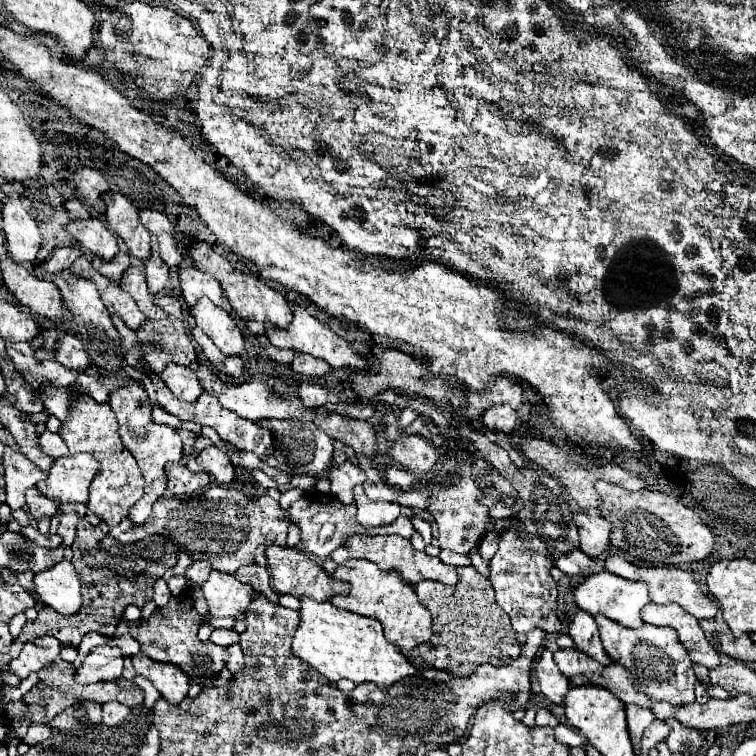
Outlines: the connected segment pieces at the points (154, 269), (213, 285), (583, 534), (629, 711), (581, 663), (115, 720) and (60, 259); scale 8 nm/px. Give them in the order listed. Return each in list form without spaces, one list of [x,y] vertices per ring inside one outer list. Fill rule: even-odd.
[[[156,239],[152,241],[152,249],[150,249],[150,259],[146,261],[144,265],[144,271],[146,271],[146,281],[148,281],[148,289],[152,295],[160,293],[164,287],[166,287],[166,281],[168,281],[168,275],[170,275],[170,267],[160,259],[158,255],[158,243]]]
[[[182,267],[178,275],[180,275],[182,297],[188,307],[192,307],[200,297],[208,297],[214,305],[222,305],[222,301],[224,301],[222,289],[212,275],[202,273],[194,267]]]
[[[574,513],[574,523],[580,533],[580,551],[588,557],[598,557],[606,547],[610,547],[610,523],[600,515],[586,515]]]
[[[626,705],[626,717],[628,717],[628,731],[632,745],[636,749],[636,755],[640,751],[640,739],[644,729],[654,721],[654,713],[650,709],[640,709],[636,705]]]
[[[570,647],[570,649],[558,649],[554,653],[554,661],[556,665],[560,667],[560,671],[566,675],[566,677],[572,677],[572,675],[582,675],[588,671],[588,665],[590,665],[590,657],[584,655],[582,651]]]
[[[116,701],[104,703],[102,705],[102,723],[108,725],[108,727],[114,727],[128,715],[128,711],[130,709],[126,705],[122,705],[122,703],[116,703]]]
[[[62,247],[62,249],[56,249],[52,253],[52,257],[46,261],[46,275],[54,275],[54,271],[68,269],[80,255],[84,255],[84,253],[78,247]]]

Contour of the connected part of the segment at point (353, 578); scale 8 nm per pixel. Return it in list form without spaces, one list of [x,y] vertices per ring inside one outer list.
[[[354,559],[354,561],[346,561],[342,565],[336,567],[336,571],[332,573],[334,579],[338,581],[350,581],[350,593],[346,597],[336,595],[332,597],[332,605],[338,609],[346,609],[358,615],[366,615],[366,617],[374,617],[384,625],[386,631],[386,639],[390,639],[390,643],[398,645],[400,649],[414,649],[420,643],[426,643],[432,635],[432,621],[430,621],[430,613],[420,605],[418,597],[414,595],[414,589],[402,581],[402,577],[394,571],[380,571],[378,565],[362,559]]]

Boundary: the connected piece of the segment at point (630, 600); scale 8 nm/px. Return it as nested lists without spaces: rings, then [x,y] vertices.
[[[604,569],[596,575],[588,575],[580,585],[574,587],[574,601],[582,611],[586,611],[590,615],[602,613],[602,615],[606,615],[608,619],[616,621],[622,627],[636,629],[636,627],[644,625],[642,619],[640,619],[640,611],[650,601],[650,597],[648,597],[646,583],[628,581],[628,579],[622,579],[622,577],[618,577],[618,575]]]

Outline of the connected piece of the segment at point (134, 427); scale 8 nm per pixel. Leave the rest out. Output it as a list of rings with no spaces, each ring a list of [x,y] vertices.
[[[134,383],[130,387],[116,389],[110,393],[110,407],[116,413],[118,419],[118,433],[124,441],[124,445],[130,449],[130,453],[136,457],[138,467],[142,469],[144,477],[144,495],[142,499],[130,509],[130,519],[134,525],[142,525],[152,511],[152,503],[160,499],[166,491],[166,475],[164,475],[164,465],[170,461],[180,461],[182,459],[182,439],[178,437],[176,429],[168,425],[156,425],[152,421],[152,407],[148,401],[148,395],[140,383]]]

